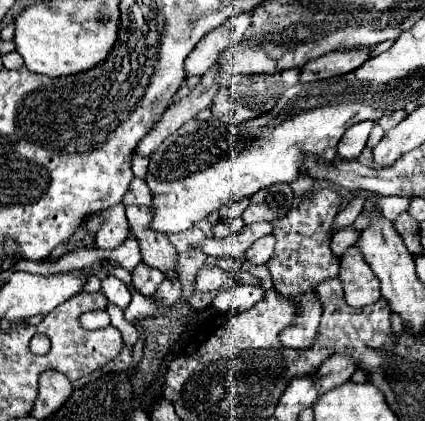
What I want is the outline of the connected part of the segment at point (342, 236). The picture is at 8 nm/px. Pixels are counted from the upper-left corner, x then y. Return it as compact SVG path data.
M353 225L344 227L343 230L337 230L337 234L333 236L333 250L337 256L343 256L343 252L349 248L349 243L354 243L352 236L349 236L350 233L361 233Z

